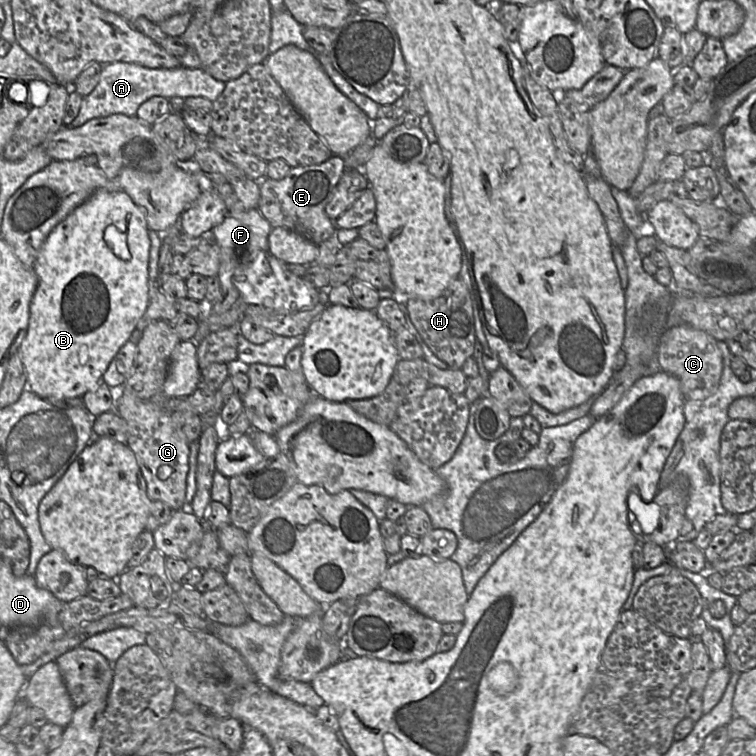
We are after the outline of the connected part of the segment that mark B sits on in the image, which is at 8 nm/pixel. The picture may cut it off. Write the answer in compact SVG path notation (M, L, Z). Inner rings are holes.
M104 189L97 190L83 204L74 209L62 222L60 222L45 239L39 254L32 266L38 284L30 303L29 324L25 338L23 339L19 353L21 361L27 373L27 388L42 399L48 398L75 398L83 397L86 392L94 390L102 381L109 364L118 353L120 348L130 340L132 332L139 328L143 331L142 318L149 305L149 258L151 240L149 228L146 222L146 209L135 204L125 192L109 192ZM114 225L119 231L127 234L128 249L131 254L129 261L118 258L104 239L104 231L107 226Z

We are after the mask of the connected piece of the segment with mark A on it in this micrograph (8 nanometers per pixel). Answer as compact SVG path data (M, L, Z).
M114 62L104 65L95 89L83 97L78 116L69 127L76 128L94 118L104 118L113 114L136 116L139 106L154 96L167 99L172 97L204 97L214 102L225 89L225 82L216 80L200 69L180 66L174 69L151 69L135 63Z

